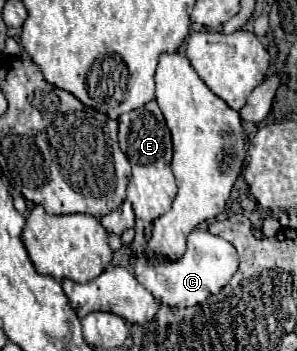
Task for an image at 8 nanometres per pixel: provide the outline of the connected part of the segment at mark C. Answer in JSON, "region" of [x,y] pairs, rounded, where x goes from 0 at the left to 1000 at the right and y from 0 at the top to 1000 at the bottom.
{"region":[[[653,652],[633,675],[633,709],[599,744],[505,744],[478,721],[451,732],[458,795],[566,875],[623,877],[687,863],[707,840],[768,812],[801,766],[795,709],[747,675],[694,652]]]}

